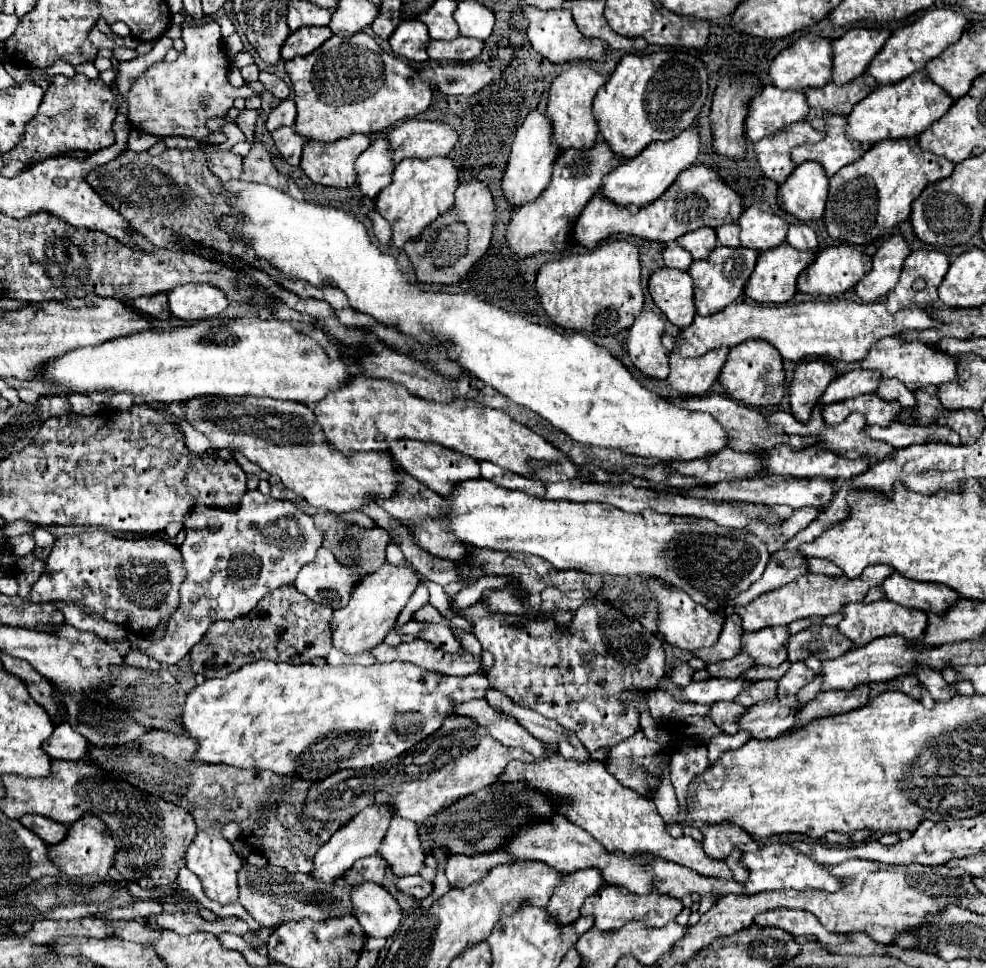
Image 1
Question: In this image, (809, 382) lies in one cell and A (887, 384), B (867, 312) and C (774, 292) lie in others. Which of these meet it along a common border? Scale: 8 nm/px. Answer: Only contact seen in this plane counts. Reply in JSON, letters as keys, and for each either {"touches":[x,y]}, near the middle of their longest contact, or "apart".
{"A":"apart","B":{"touches":[814,358]},"C":"apart"}

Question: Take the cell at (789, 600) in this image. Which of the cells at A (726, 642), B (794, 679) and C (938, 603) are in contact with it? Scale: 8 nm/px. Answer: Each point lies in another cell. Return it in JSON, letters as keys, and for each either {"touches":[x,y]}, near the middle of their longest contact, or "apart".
{"A":{"touches":[740,619]},"B":"apart","C":{"touches":[886,577]}}

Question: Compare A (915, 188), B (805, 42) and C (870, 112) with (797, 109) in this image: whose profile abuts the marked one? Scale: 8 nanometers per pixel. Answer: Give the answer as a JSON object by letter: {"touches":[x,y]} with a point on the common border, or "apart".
{"A":"apart","B":{"touches":[787,88]},"C":"apart"}

